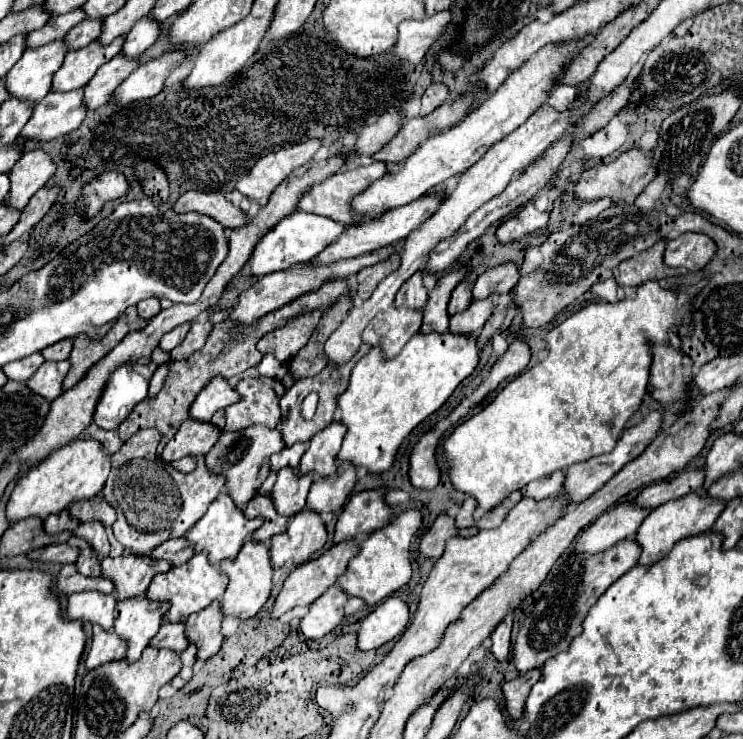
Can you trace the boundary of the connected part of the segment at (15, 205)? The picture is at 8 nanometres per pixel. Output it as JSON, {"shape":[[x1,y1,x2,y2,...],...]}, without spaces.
{"shape":[[32,150,22,154,22,158,10,170,10,192,6,206,12,210,22,210,28,200,48,182,56,166,42,150]]}

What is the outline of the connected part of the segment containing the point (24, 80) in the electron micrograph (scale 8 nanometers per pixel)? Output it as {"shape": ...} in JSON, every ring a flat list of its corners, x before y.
{"shape":[[62,40,50,42,38,50,26,50,4,78,12,98,22,102,38,102,50,92,50,78,60,68,66,56]]}

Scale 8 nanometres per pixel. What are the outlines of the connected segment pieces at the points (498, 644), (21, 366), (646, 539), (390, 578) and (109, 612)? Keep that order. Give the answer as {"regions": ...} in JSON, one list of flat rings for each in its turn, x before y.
{"regions":[[[508,614,502,624,498,624,498,630,494,630,492,634,492,654,498,658,498,660,506,660,508,658,508,652,510,652,510,632,512,632,512,622,514,622,514,616]],[[34,352,26,358,20,358,18,362,8,362,2,370,10,380,26,382,44,362,44,356,40,352]],[[688,494,688,496,682,496,674,502,668,502,668,504,662,504,658,506,658,510,652,510,644,522,640,524,638,532,636,532,636,542,638,546,642,548,642,556,638,560,640,566,654,566,656,562,664,560,670,550,684,538,690,538,694,534,702,534,702,532,708,532,714,524,714,520,720,516,720,512,724,510,724,502,718,502,718,500,712,500,702,494]],[[406,510,400,516,390,522,390,526,384,526,376,530,370,538,366,538,360,544,360,552,350,560,346,574,338,580,338,584,346,590,348,596,358,596,366,600,370,606,382,602,390,594,394,594,398,588,406,586,412,578,412,560,410,560,410,546,412,536,418,532,422,524,422,516,418,510]],[[78,592,68,598,66,618,86,624,100,624,104,630,112,628,116,600,112,594,102,592]]]}

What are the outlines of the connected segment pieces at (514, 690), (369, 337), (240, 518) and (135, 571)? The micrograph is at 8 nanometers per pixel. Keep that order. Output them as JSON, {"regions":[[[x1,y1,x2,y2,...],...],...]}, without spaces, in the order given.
{"regions":[[[530,670,526,674,520,674,518,678,506,682,502,686,502,694,506,700,506,712,512,720,520,720,522,712,524,712,524,702,530,694,530,688,538,682,540,678,540,670]],[[390,308,378,314,362,332,364,344,380,348,386,358,400,354,404,344,420,332,422,312,410,308]],[[222,490,218,494,218,498,210,504,208,512,200,518,200,522,196,522,192,526,192,530,186,534,188,542,194,546,194,552,202,552,206,550,210,556,212,564,220,564,222,560,230,560,236,558,238,550,242,548,242,542,262,524,262,520,248,520,244,518,242,510,236,508,236,504,228,498,228,494]],[[124,556,124,558,104,558,100,562,102,576,114,582,114,596,118,602,134,598,136,594,146,592,152,578,158,572,172,568,168,562,152,560,148,556]]]}

